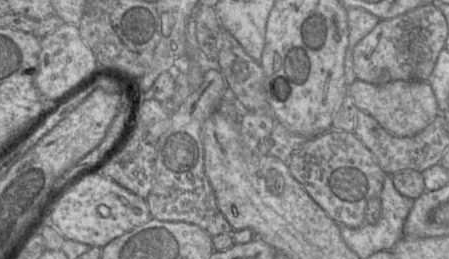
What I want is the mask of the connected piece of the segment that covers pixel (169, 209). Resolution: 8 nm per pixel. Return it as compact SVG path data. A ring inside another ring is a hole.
M210 69L204 74L200 86L192 91L178 110L170 116L169 127L157 144L152 189L146 198L152 218L195 224L212 238L218 234L232 235L234 230L220 212L205 173L201 129L205 120L218 109L227 89L221 71Z

